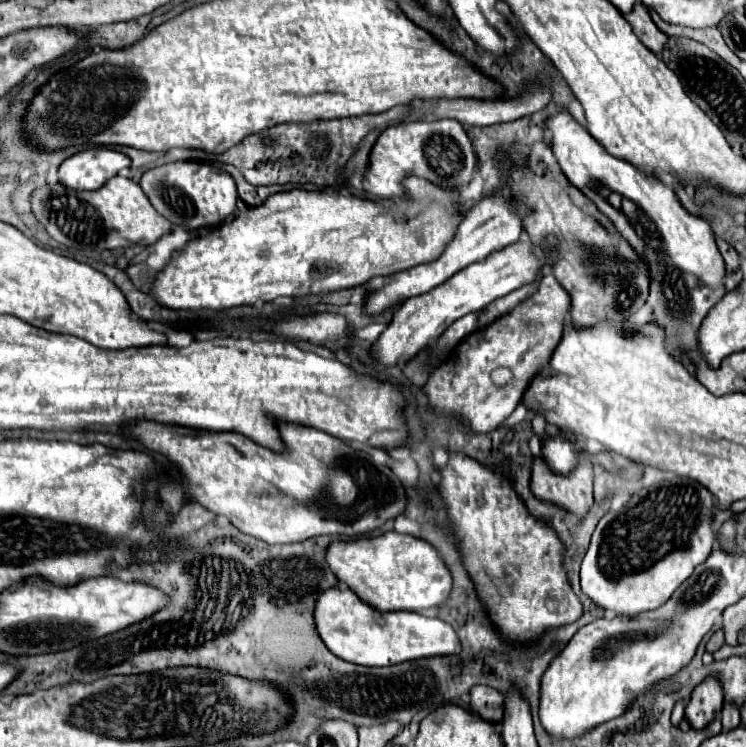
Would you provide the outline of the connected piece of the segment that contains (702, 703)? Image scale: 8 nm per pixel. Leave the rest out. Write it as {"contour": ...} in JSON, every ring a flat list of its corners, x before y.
{"contour":[[715,678,701,682,685,706,685,720,693,730,705,730,723,708,723,690]]}

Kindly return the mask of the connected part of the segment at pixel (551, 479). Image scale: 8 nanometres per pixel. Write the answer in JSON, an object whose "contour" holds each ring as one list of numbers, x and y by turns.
{"contour":[[535,458,531,492,539,500,555,504,581,520,593,506,593,466,587,458,579,458,579,468,563,476,555,474,541,458]]}

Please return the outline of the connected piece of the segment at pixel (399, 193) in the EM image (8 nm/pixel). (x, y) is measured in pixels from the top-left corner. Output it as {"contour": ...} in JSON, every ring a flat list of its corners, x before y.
{"contour":[[417,120,417,122,403,122,385,128,375,142,369,168,363,176,365,192,383,198,405,198,405,178,419,176,429,180,431,184,445,188,445,190,461,190,473,178,473,170,477,166,477,156,473,144,457,120]]}

